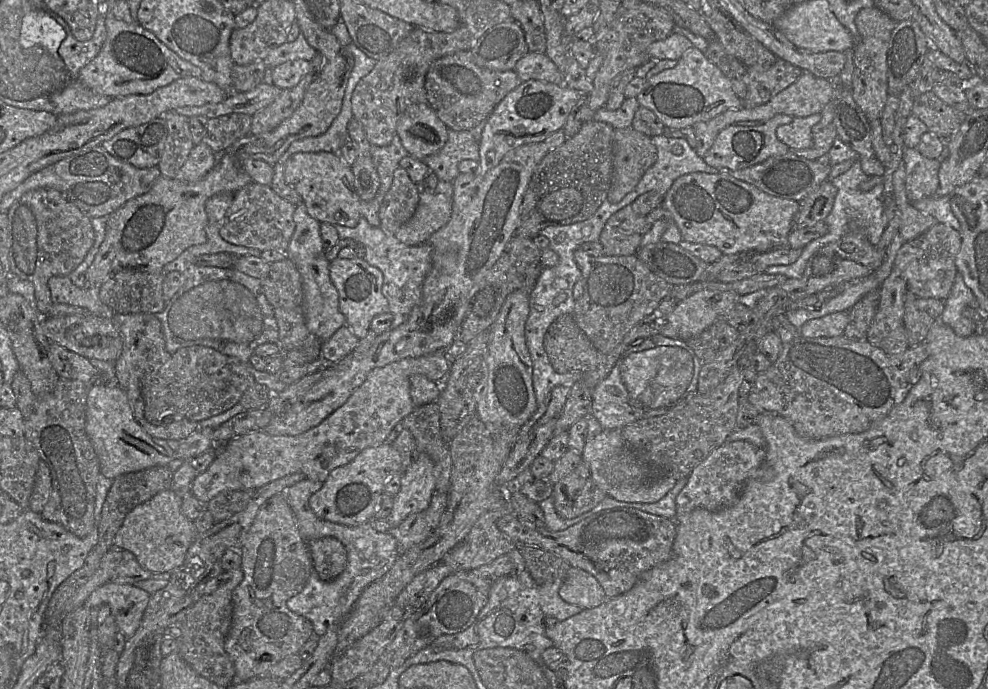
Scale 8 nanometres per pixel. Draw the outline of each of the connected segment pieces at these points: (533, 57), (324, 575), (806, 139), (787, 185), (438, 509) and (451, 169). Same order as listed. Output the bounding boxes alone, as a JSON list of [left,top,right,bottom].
[[512,50,559,84],[308,537,347,581],[775,113,820,150],[718,150,850,201],[388,492,448,555],[423,129,479,197]]

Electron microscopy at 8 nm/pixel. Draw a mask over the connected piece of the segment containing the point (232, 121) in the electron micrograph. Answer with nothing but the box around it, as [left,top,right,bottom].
[203,113,252,153]

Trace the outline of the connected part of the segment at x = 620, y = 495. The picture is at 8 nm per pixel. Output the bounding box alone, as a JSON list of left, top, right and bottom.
[581,429,674,503]

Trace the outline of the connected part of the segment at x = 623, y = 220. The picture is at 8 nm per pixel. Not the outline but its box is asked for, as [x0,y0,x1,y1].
[599,204,647,256]

